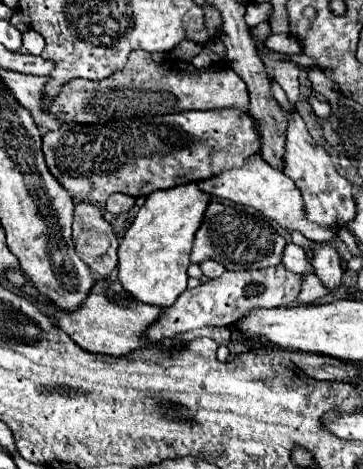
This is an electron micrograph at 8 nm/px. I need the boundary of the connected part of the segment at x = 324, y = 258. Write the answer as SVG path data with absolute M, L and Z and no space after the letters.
M290 234L292 236L292 242L302 246L304 250L312 250L312 266L316 268L316 276L322 280L322 284L326 288L330 288L332 292L340 286L342 282L342 266L340 266L340 256L338 256L338 250L330 244L330 242L312 242L312 240L306 240L302 234Z

